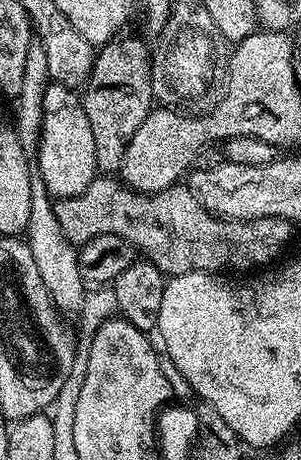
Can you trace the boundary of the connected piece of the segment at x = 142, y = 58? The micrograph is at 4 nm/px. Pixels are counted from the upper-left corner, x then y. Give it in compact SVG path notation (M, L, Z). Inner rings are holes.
M127 35L116 36L96 51L91 78L81 96L85 118L89 118L89 126L93 129L95 167L103 174L118 173L129 138L137 134L137 126L145 122L153 107L148 45L143 45L135 36Z

